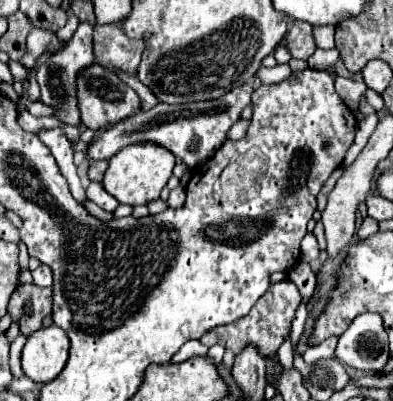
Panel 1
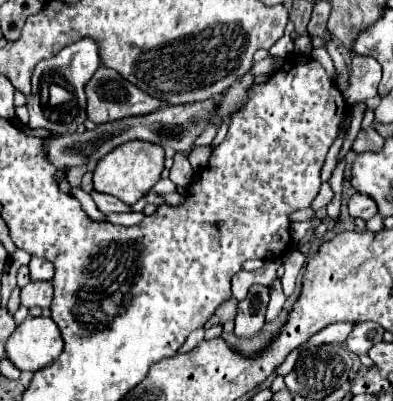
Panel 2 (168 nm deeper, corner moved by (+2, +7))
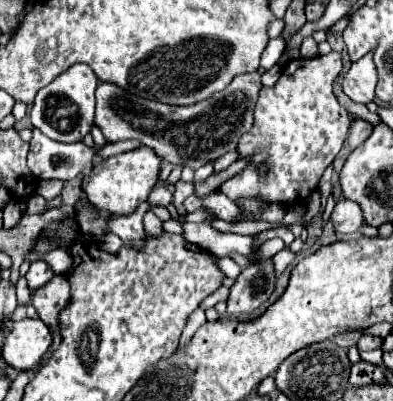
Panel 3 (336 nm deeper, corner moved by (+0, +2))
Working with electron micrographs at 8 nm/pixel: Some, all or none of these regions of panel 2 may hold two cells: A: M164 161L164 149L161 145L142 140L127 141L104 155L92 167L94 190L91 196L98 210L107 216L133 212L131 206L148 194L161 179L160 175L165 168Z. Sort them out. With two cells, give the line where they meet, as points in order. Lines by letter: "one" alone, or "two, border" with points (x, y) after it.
A: two, border (93, 190), (112, 194), (130, 206)

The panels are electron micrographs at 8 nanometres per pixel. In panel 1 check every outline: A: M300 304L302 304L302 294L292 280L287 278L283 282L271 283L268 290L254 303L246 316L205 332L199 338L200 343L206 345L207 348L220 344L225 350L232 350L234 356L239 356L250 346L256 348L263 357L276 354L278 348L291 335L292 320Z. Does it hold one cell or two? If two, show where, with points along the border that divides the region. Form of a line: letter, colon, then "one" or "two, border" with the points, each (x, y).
A: one

